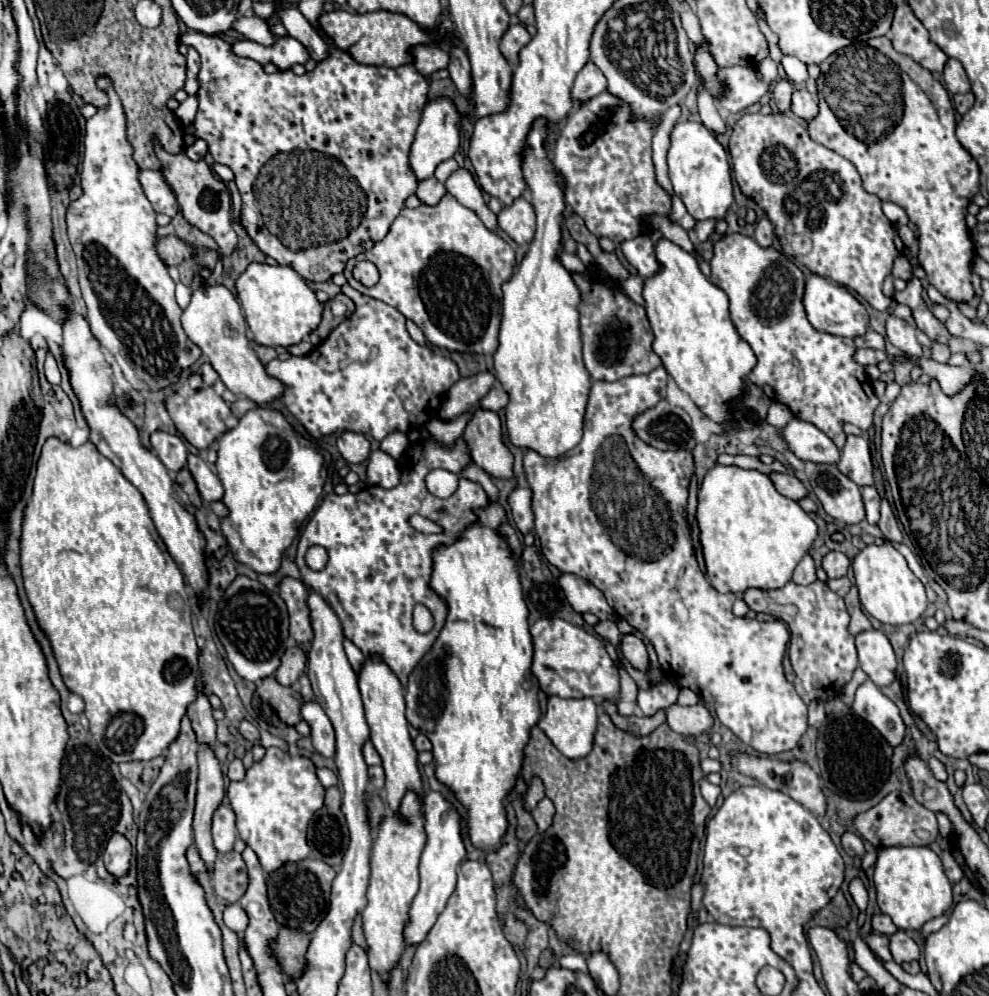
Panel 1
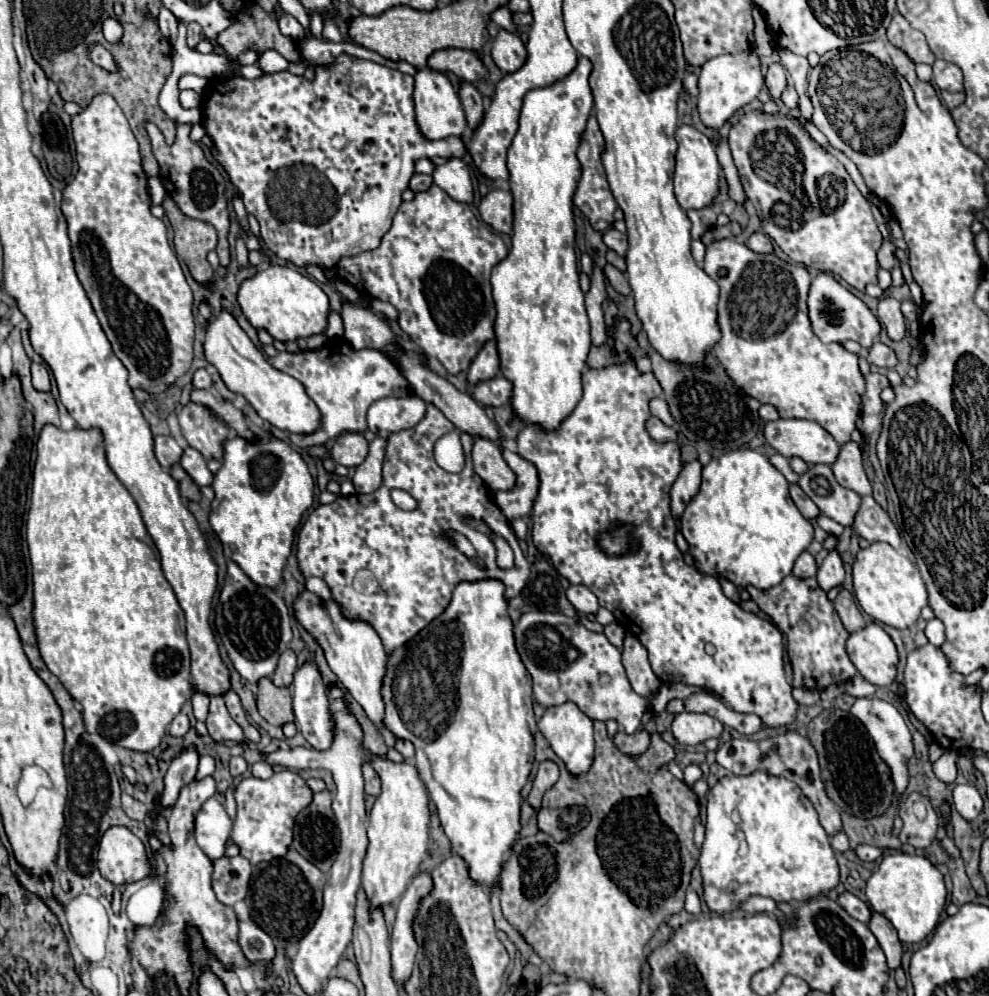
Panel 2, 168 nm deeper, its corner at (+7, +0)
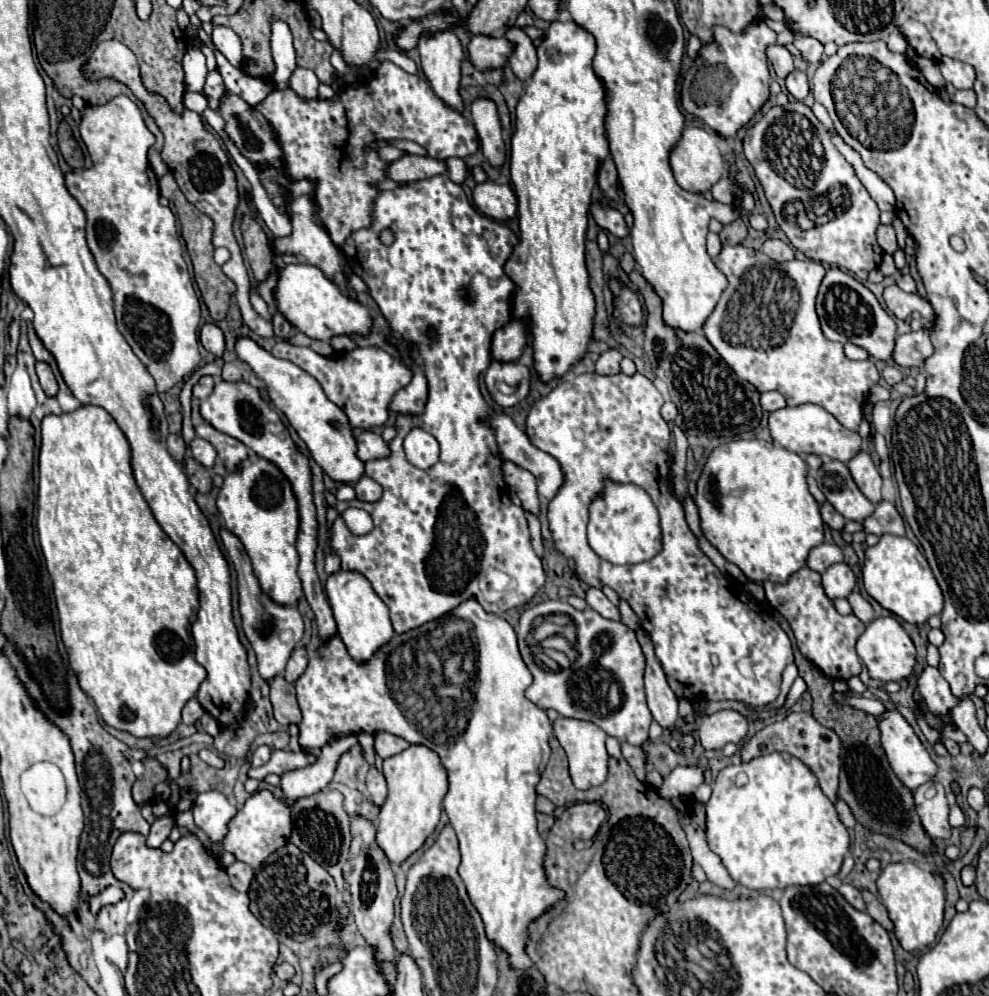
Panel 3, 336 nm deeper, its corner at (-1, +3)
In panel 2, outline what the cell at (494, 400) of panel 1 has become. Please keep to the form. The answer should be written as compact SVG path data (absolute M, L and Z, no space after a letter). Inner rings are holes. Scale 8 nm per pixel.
M501 374L473 386L475 400L481 406L503 406L511 398L511 390L513 390L513 384Z

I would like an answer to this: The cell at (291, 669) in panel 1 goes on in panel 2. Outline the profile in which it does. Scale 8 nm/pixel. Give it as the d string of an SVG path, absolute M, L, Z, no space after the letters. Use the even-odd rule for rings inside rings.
M285 650L279 658L275 676L273 676L273 684L275 686L289 686L293 682L293 674L297 670L297 656L293 650Z

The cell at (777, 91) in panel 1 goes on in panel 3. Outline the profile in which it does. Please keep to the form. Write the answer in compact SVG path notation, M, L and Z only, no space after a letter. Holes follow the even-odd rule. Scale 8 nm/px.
M769 45L767 57L769 57L769 61L771 61L779 79L785 79L793 71L793 57L783 45Z

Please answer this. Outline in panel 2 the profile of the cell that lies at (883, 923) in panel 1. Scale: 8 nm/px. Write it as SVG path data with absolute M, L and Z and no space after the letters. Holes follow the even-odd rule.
M843 892L843 894L839 894L837 896L837 902L845 908L845 912L849 914L849 916L853 916L855 920L859 920L859 922L869 922L869 916L871 916L871 910L869 910L869 906L863 902L863 900L859 900L855 894L851 894L851 892Z

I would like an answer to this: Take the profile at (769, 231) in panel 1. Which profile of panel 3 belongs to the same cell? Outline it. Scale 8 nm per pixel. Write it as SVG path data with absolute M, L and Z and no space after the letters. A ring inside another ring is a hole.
M767 239L761 247L761 251L765 255L769 255L773 261L791 261L793 259L793 251L787 243L783 243L781 239Z

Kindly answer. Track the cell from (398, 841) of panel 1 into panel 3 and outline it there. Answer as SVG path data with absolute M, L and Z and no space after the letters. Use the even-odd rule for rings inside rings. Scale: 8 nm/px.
M411 745L403 753L385 759L383 775L387 779L389 795L377 815L377 845L385 853L389 865L397 869L405 859L419 851L435 831L441 817L441 801L447 793L447 777L439 757L423 745Z

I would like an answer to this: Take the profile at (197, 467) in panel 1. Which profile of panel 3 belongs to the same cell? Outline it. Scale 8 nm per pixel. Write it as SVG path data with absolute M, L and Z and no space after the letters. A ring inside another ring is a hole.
M195 437L189 447L191 447L191 453L193 453L193 459L195 459L195 461L199 461L199 463L201 463L203 467L207 467L207 469L213 469L217 453L215 453L215 449L213 449L211 443L207 443L207 441L201 439L201 437Z

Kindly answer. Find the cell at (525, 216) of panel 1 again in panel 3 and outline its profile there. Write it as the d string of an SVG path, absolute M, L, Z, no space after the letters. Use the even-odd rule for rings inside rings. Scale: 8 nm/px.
M485 181L475 187L473 201L483 215L497 221L509 221L517 217L517 197L509 185Z

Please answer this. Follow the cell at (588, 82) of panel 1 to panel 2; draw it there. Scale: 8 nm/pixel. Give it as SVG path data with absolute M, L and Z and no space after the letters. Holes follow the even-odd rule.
M579 56L573 72L549 86L529 90L523 98L519 128L507 154L509 184L513 192L513 236L511 250L491 272L493 298L497 306L495 338L501 358L501 374L513 382L513 408L525 424L539 424L545 430L559 426L581 400L581 370L591 348L589 316L579 288L575 256L573 194L581 178L577 148L593 108L589 88L591 64Z

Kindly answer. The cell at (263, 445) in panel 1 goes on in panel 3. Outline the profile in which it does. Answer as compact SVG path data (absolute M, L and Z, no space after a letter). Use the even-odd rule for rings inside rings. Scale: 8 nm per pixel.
M249 451L239 469L227 473L217 495L217 509L223 515L225 529L241 539L263 593L279 605L297 603L297 599L303 595L297 575L299 555L295 549L299 531L299 505L283 471L269 459Z

